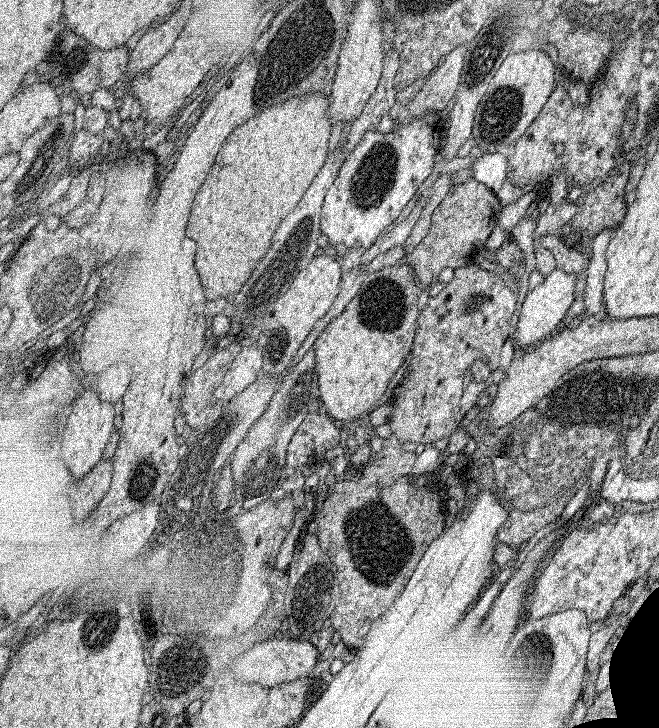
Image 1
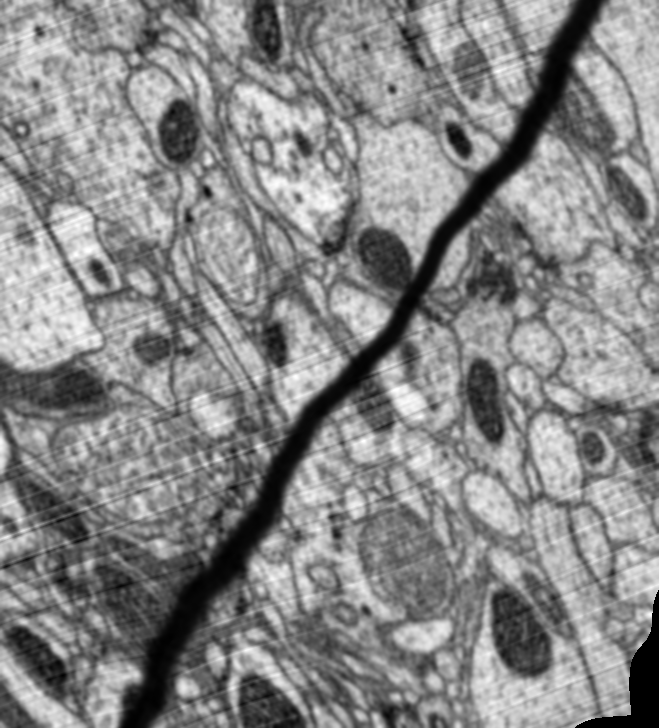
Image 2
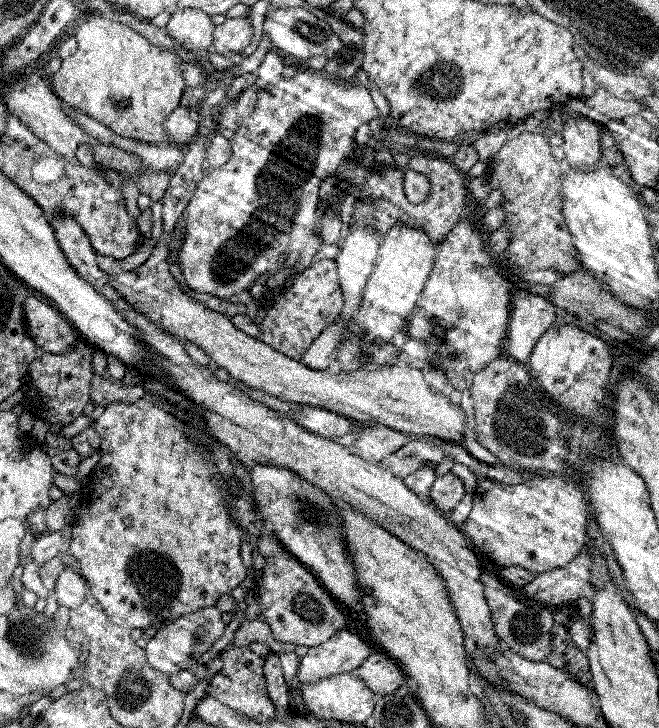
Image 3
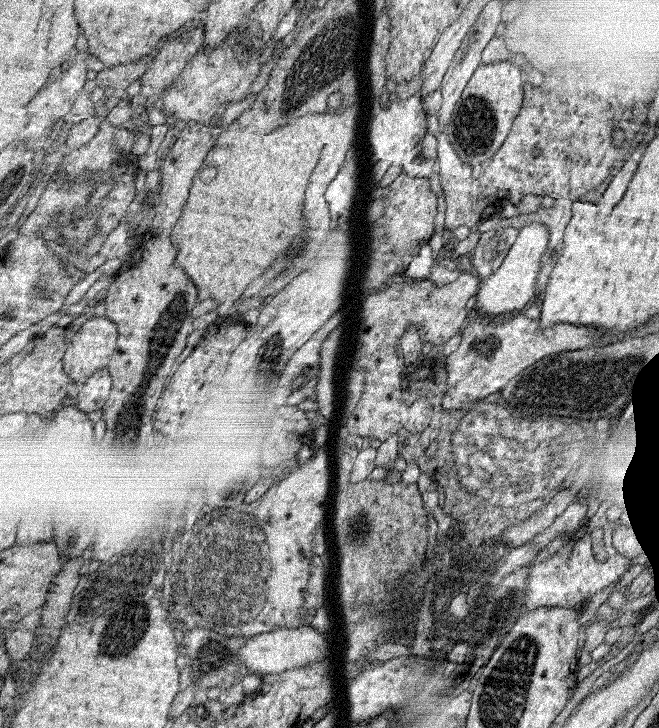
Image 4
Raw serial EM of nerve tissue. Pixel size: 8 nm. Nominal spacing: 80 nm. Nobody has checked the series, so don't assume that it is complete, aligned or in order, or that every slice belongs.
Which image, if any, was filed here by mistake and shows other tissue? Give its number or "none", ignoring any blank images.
3

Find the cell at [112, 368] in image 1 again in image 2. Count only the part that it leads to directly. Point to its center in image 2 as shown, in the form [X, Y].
[522, 381]

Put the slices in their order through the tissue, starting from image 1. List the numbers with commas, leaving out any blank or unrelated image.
1, 4, 2

